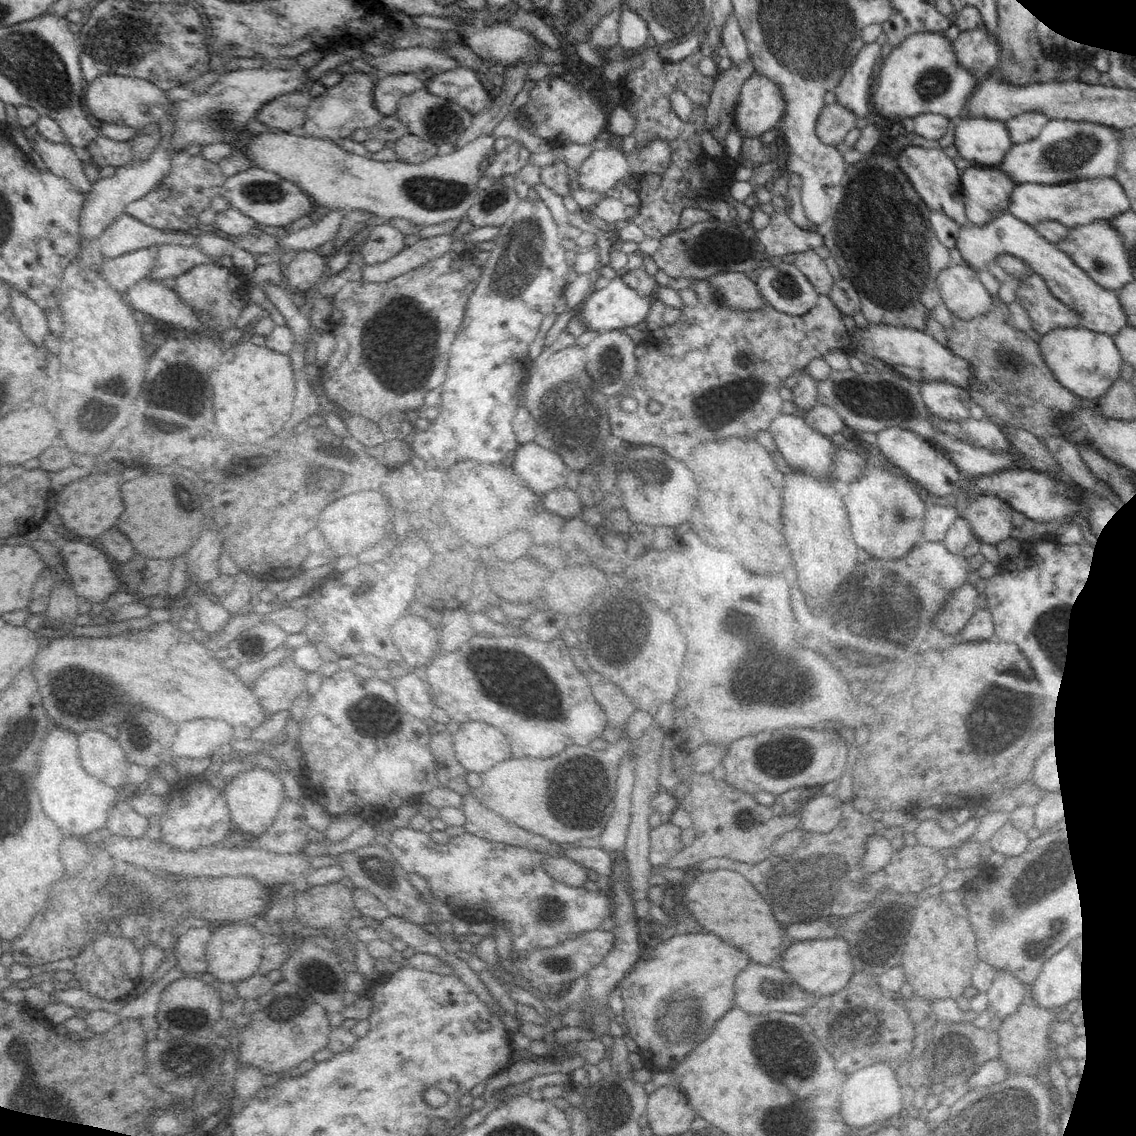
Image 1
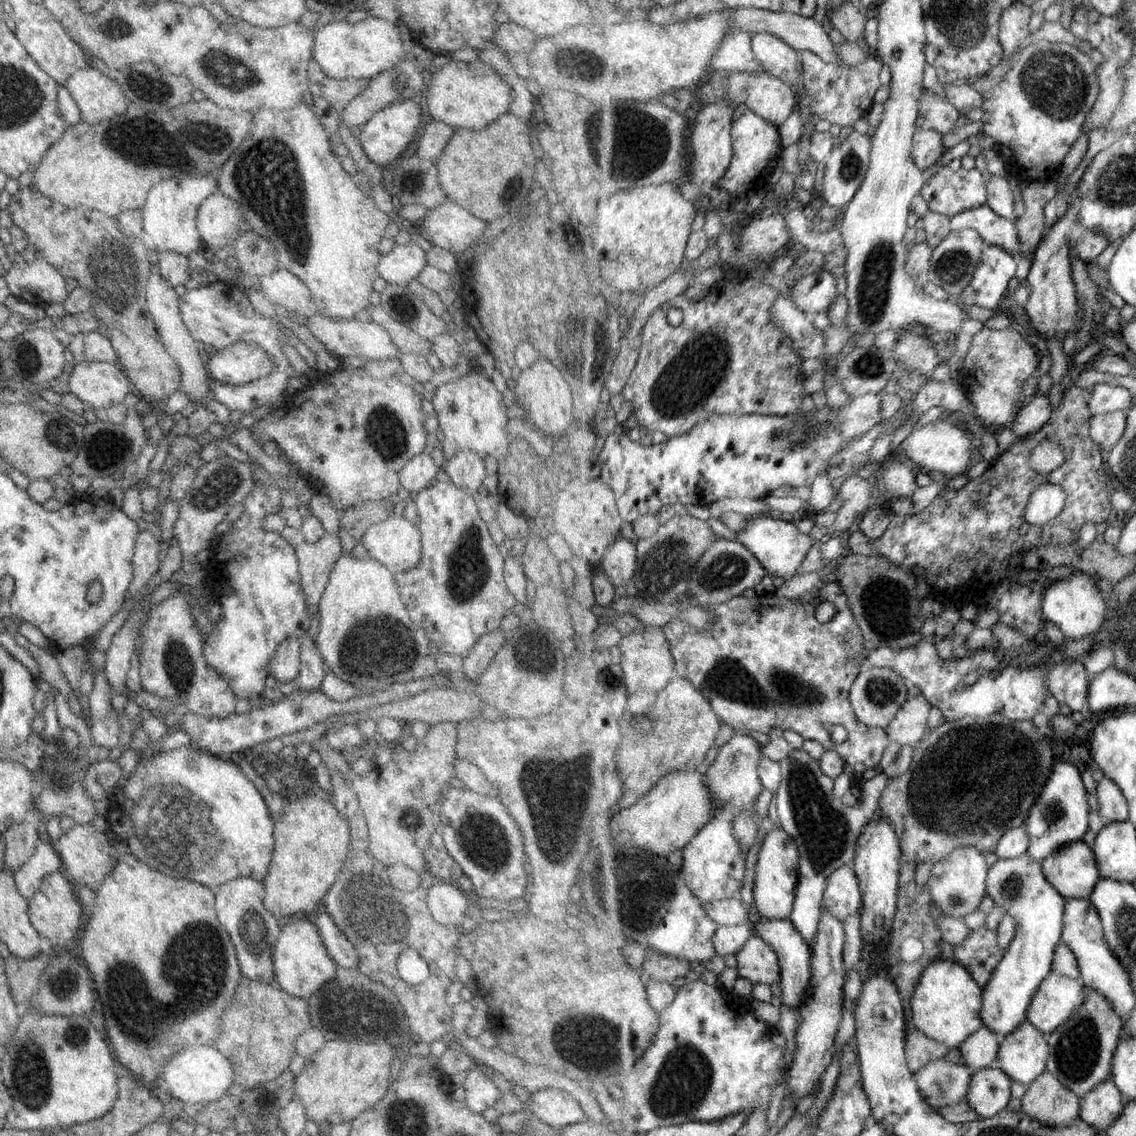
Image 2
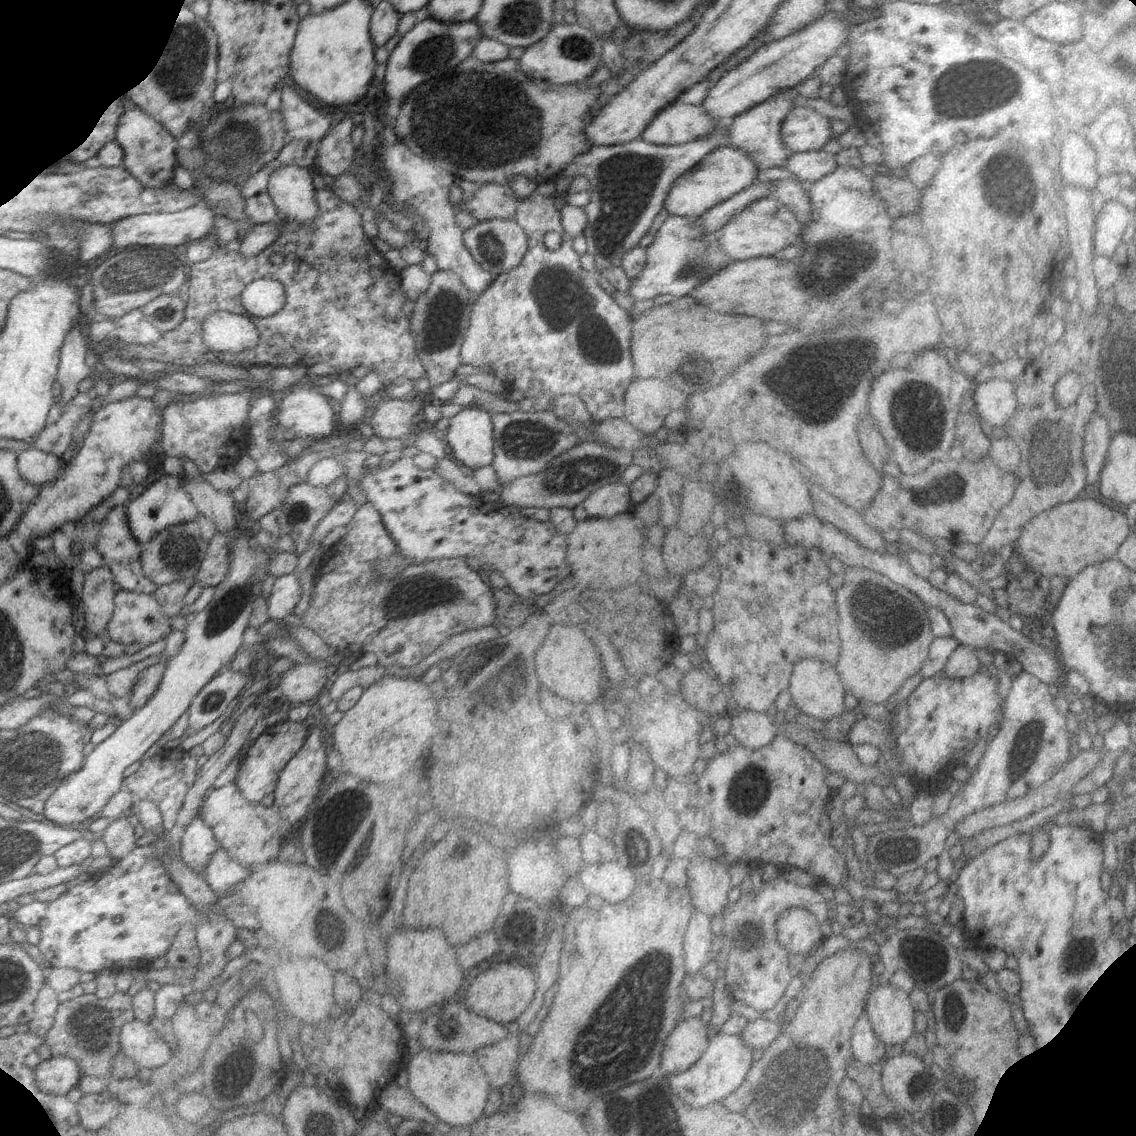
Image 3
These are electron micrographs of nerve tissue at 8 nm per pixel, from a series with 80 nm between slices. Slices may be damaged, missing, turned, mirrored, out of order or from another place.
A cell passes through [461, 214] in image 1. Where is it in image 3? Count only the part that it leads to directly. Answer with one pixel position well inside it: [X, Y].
[212, 640]

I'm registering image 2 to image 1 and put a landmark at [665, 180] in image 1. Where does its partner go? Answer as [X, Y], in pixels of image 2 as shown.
[957, 525]

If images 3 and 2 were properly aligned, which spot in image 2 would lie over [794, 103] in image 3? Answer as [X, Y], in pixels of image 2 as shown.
[782, 977]

